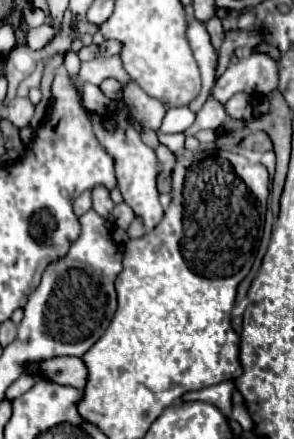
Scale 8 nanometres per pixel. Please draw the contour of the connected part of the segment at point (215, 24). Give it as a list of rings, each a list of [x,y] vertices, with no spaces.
[[[214,16],[214,18],[210,18],[210,20],[206,22],[206,28],[208,28],[208,34],[210,34],[210,38],[212,38],[214,48],[218,50],[218,48],[220,48],[220,44],[222,44],[222,36],[224,36],[222,20],[220,20],[218,16]]]

